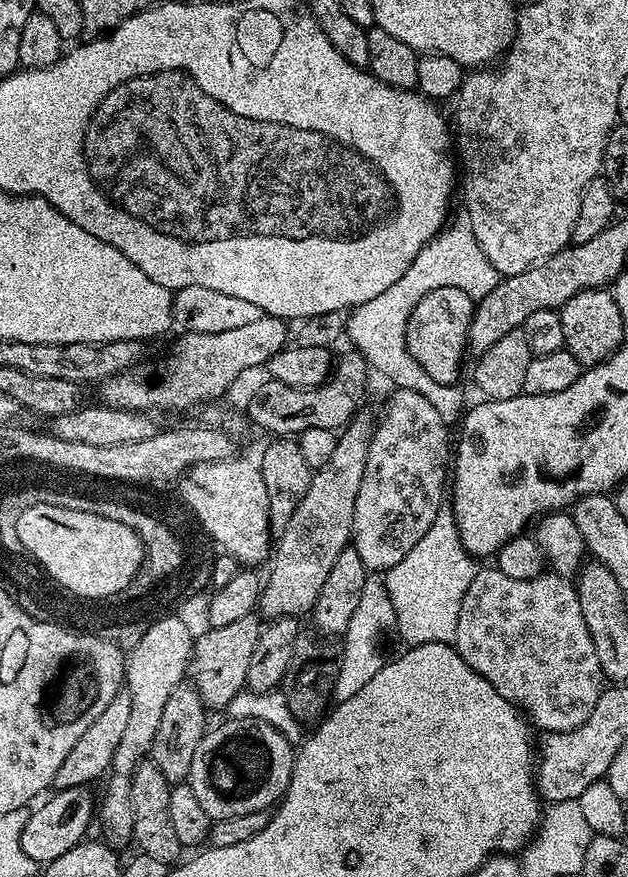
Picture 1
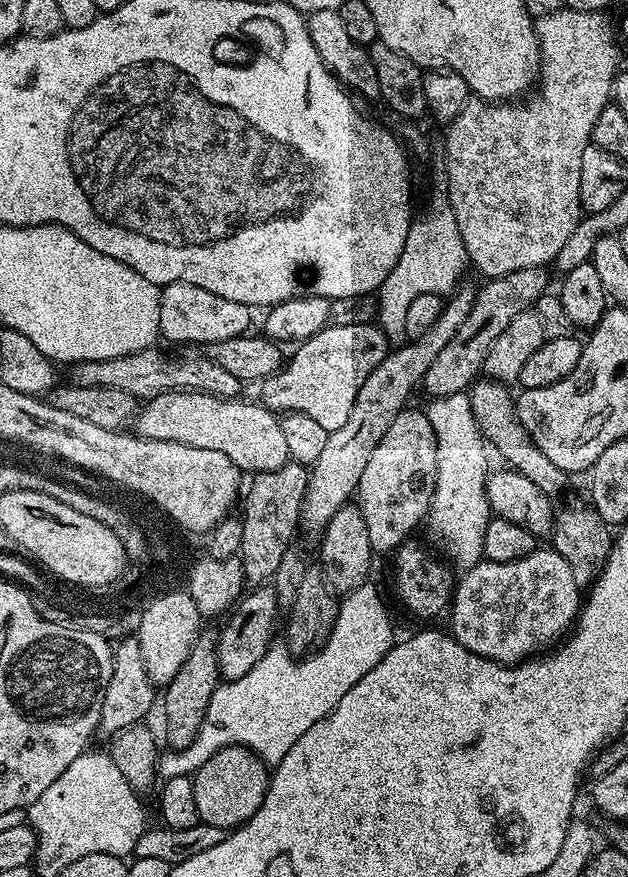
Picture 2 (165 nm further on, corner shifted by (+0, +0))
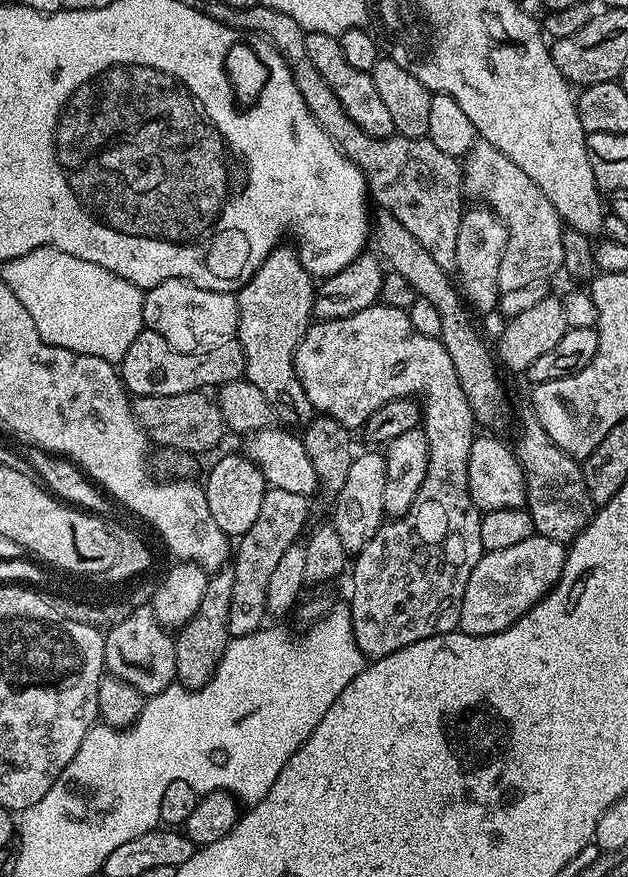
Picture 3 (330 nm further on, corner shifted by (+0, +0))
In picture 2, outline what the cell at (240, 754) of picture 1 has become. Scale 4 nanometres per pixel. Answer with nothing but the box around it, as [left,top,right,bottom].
[192,746,270,830]

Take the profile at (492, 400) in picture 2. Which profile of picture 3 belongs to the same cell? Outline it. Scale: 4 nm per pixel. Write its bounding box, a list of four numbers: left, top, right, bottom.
[374,207,508,430]

